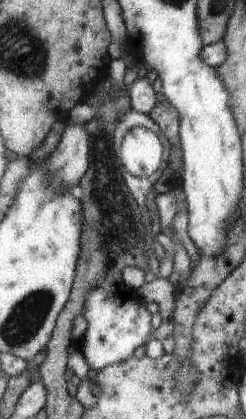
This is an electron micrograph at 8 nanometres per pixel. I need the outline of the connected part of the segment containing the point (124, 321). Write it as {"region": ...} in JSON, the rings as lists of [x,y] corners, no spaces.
{"region":[[[111,269],[101,279],[101,283],[87,293],[87,299],[83,305],[85,309],[81,313],[87,321],[87,329],[81,336],[77,349],[85,357],[89,367],[96,371],[132,358],[137,347],[146,345],[152,332],[152,315],[147,311],[145,303],[141,301],[138,291],[125,289],[119,281],[113,281],[113,279],[121,279],[119,269]]]}

